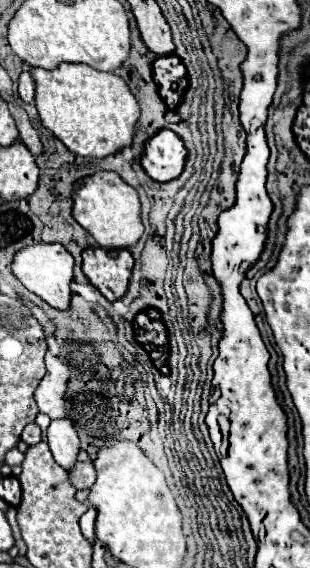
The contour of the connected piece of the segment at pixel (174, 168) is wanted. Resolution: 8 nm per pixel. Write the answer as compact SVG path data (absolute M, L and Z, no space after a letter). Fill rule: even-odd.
M163 128L145 142L141 166L153 180L169 182L181 174L185 156L187 150L183 146L183 140L175 132Z

